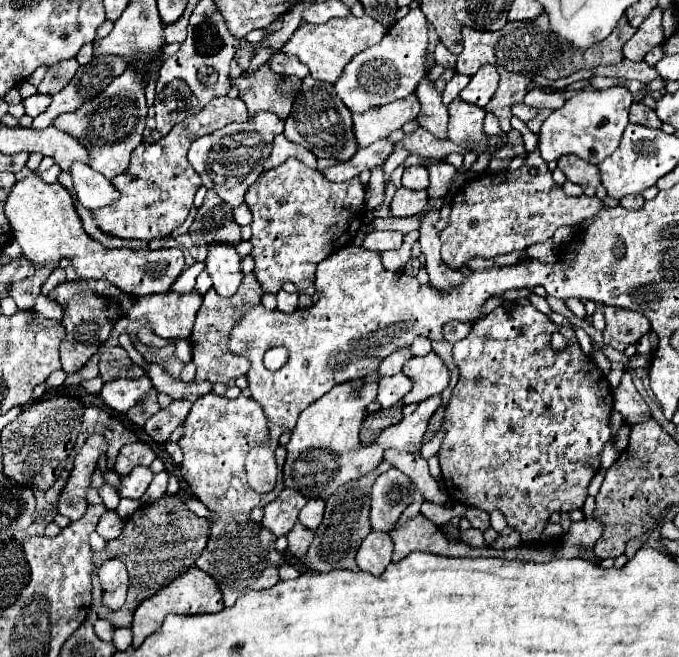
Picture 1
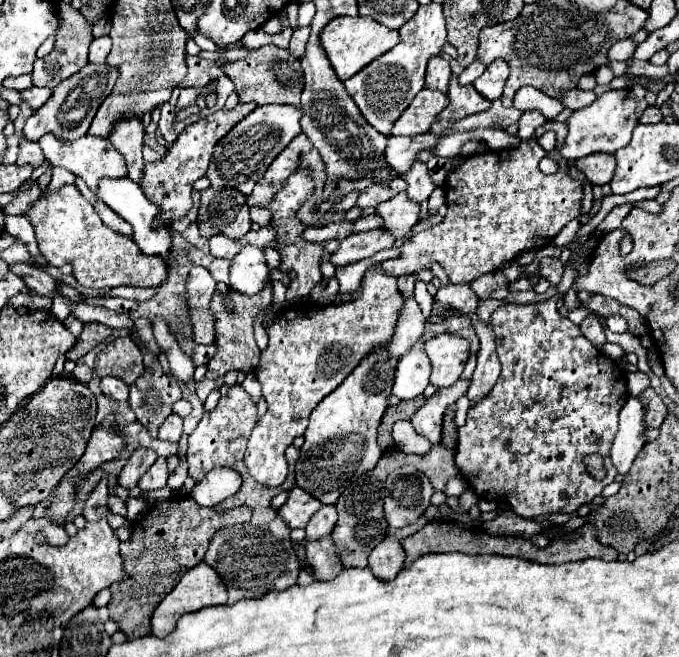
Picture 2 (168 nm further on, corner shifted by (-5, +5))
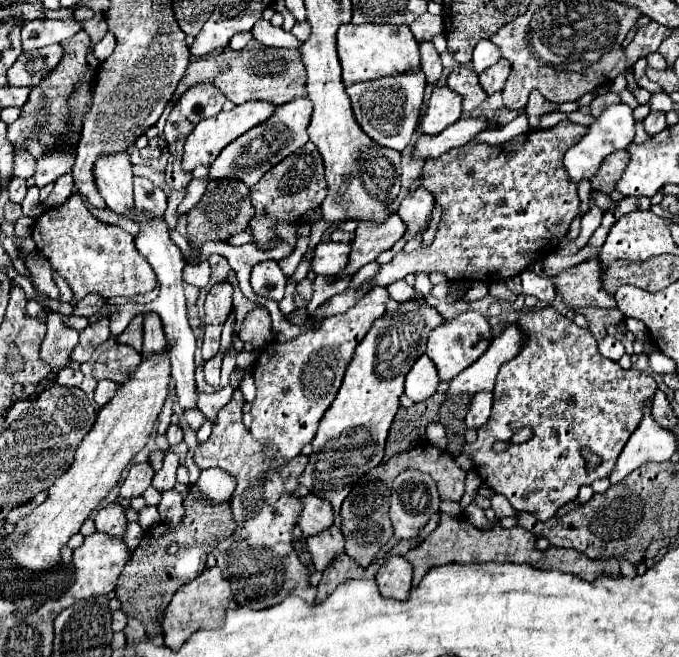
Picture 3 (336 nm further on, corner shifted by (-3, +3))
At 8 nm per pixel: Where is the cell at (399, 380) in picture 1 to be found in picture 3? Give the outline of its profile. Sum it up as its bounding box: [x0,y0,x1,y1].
[404,353,440,401]

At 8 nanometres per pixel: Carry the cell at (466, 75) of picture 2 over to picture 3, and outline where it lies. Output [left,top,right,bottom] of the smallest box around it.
[472,41,502,75]

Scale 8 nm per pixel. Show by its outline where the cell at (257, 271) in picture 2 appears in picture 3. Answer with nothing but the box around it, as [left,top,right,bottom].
[252,261,286,303]

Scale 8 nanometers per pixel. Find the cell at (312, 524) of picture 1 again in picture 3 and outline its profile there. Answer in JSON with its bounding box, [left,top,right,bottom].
[306,525,344,571]

